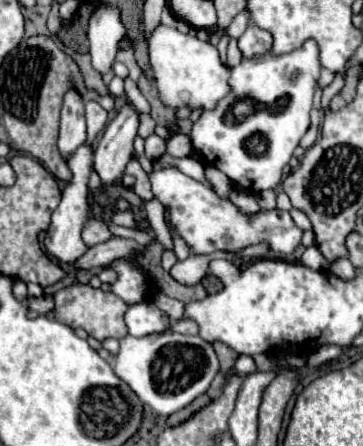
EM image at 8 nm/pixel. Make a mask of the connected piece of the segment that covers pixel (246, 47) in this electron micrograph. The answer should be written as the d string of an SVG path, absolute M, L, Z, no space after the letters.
M249 24L243 36L239 38L239 50L247 60L271 50L271 44L273 44L273 36L255 24Z

